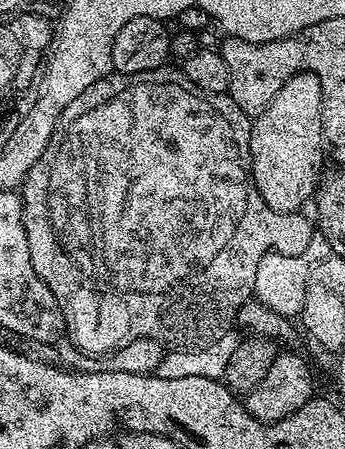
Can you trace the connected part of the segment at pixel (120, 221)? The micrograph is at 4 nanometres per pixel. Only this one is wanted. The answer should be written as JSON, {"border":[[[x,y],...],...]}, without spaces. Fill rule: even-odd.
{"border":[[[166,64],[153,71],[111,71],[98,77],[93,87],[81,91],[77,99],[65,107],[49,139],[49,147],[45,147],[41,159],[33,163],[21,186],[23,222],[25,235],[29,239],[29,259],[33,259],[33,271],[41,275],[41,283],[53,291],[61,307],[66,340],[90,357],[106,358],[138,337],[157,340],[162,346],[175,351],[209,347],[228,333],[231,324],[236,324],[243,305],[252,300],[257,263],[261,263],[266,253],[299,255],[305,251],[305,247],[309,247],[313,236],[312,222],[307,222],[302,212],[278,213],[265,203],[265,199],[261,199],[255,180],[251,178],[249,139],[252,118],[243,113],[226,92],[207,93],[203,89],[194,88],[182,68],[171,68],[170,64]]]}

